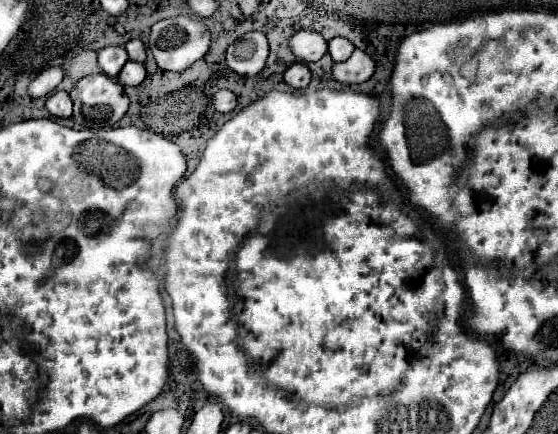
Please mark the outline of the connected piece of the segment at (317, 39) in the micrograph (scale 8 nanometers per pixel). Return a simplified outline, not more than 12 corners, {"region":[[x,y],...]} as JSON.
{"region":[[299,30],[289,50],[299,62],[317,62],[327,52],[319,32]]}

